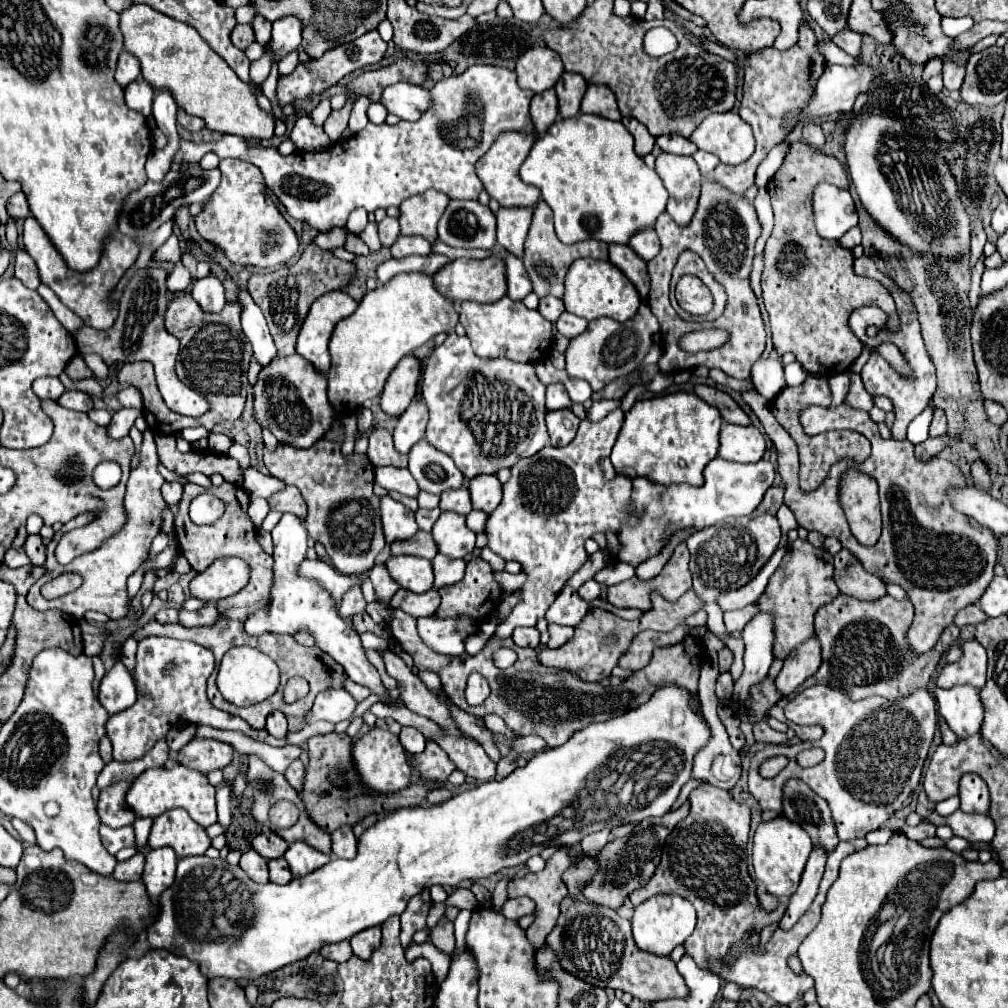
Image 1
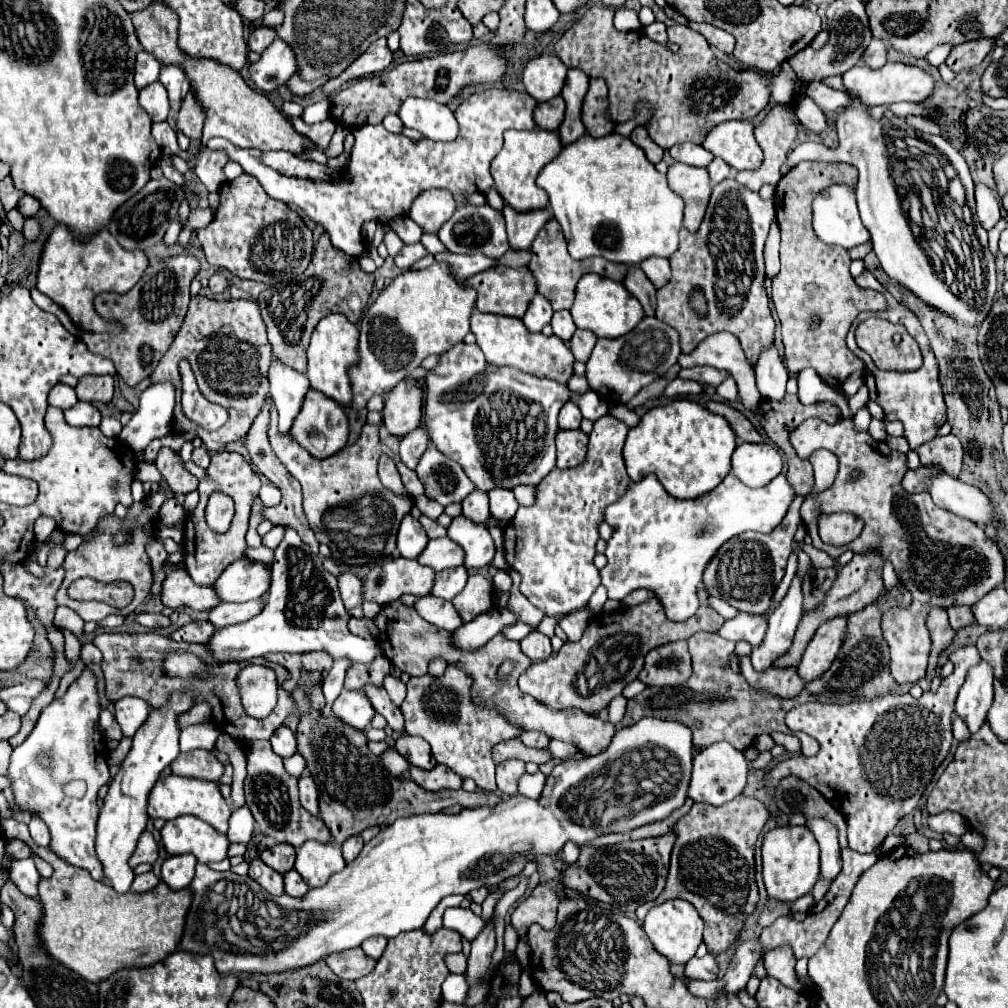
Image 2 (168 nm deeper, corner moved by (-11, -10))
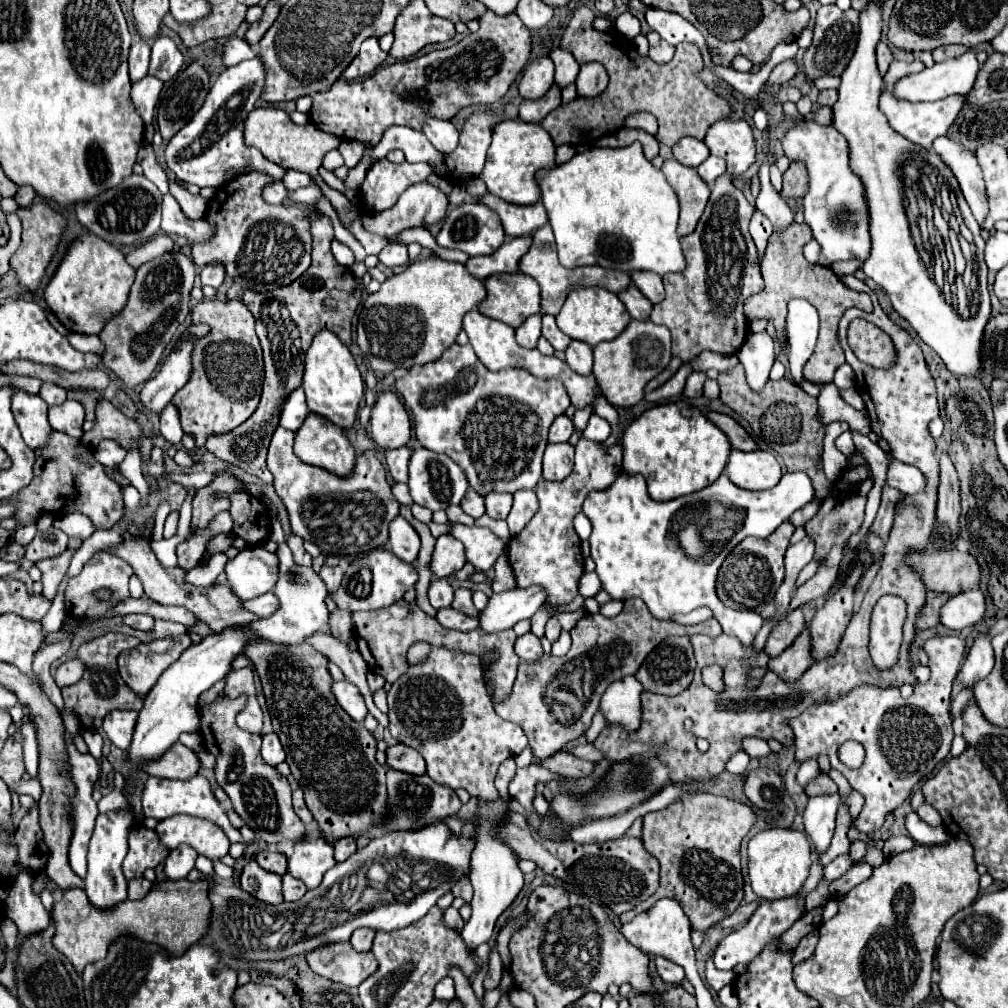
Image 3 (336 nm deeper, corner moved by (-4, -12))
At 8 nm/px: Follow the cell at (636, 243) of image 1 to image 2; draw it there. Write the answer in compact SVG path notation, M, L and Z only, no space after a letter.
M649 257L641 263L645 275L653 281L653 285L659 289L671 279L671 269L669 269L669 259L665 257Z

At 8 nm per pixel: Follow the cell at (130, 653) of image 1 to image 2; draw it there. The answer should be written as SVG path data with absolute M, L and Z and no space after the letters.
M197 703L193 705L187 713L181 713L179 719L177 719L177 725L179 729L185 729L187 725L195 725L195 723L205 723L211 715L211 709L209 705L203 705L203 703Z

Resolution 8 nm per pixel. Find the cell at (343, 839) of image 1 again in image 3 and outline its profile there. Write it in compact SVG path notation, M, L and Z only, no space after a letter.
M342 837L334 841L334 853L336 853L336 861L346 861L350 855L356 853L356 839L354 837Z

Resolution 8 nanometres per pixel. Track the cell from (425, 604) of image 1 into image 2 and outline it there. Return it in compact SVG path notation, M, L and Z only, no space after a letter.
M427 595L427 597L417 599L415 611L417 611L425 621L429 621L431 625L441 627L441 629L445 629L445 631L453 631L455 627L459 627L459 625L463 623L451 601L437 599L437 597L433 597L433 595Z

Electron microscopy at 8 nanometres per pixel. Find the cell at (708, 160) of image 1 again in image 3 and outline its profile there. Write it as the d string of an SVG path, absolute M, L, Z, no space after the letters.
M710 155L700 167L698 167L698 175L712 187L712 183L716 181L716 177L726 173L726 161L722 157L714 157Z

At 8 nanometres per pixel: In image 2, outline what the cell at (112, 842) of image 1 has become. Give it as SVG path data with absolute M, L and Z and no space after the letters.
M145 831L137 841L137 847L129 859L129 865L135 867L139 863L155 863L155 859L157 859L157 843L155 843L153 835L149 831Z

